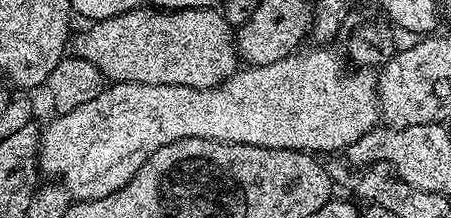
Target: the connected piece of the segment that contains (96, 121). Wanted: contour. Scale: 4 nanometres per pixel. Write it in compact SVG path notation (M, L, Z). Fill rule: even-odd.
M330 48L314 49L318 50L310 50L307 54L295 52L284 60L276 60L276 64L264 64L263 66L250 66L249 68L239 69L238 73L233 74L227 82L222 82L220 85L212 87L211 90L184 88L176 84L136 84L135 82L116 82L107 85L100 92L100 96L96 96L96 100L88 100L88 104L80 104L80 108L72 108L72 112L67 114L58 114L47 124L46 130L44 126L38 140L38 169L45 177L46 174L50 177L47 179L57 180L61 185L65 186L70 192L71 199L85 200L87 198L103 198L120 188L124 188L124 184L128 180L132 180L132 176L136 176L136 172L140 172L144 160L148 160L148 156L152 156L152 152L164 148L164 144L172 144L176 140L184 140L185 138L203 138L213 142L243 142L253 146L280 148L281 150L305 150L307 152L319 152L318 150L345 151L347 146L350 146L356 140L360 140L360 136L364 136L368 131L375 129L379 125L378 79L366 68L342 70L341 60L330 51Z

